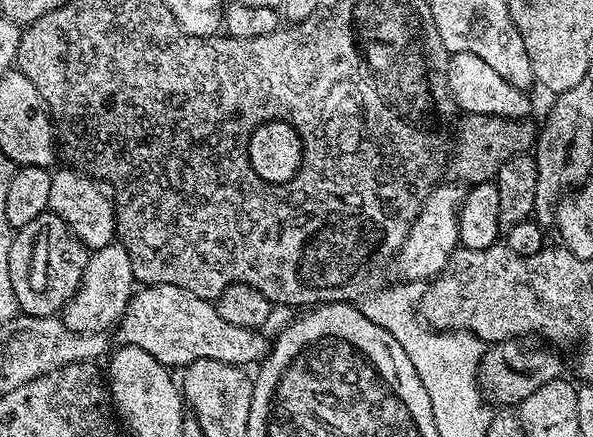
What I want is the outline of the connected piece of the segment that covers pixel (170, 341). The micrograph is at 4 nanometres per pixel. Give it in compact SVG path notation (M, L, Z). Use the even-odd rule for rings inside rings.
M166 284L138 287L129 300L127 310L121 315L116 332L122 345L149 351L158 362L174 369L177 367L177 370L197 360L218 360L238 366L256 365L264 361L271 347L270 341L260 331L234 326L219 318L216 303L199 298L179 286Z

